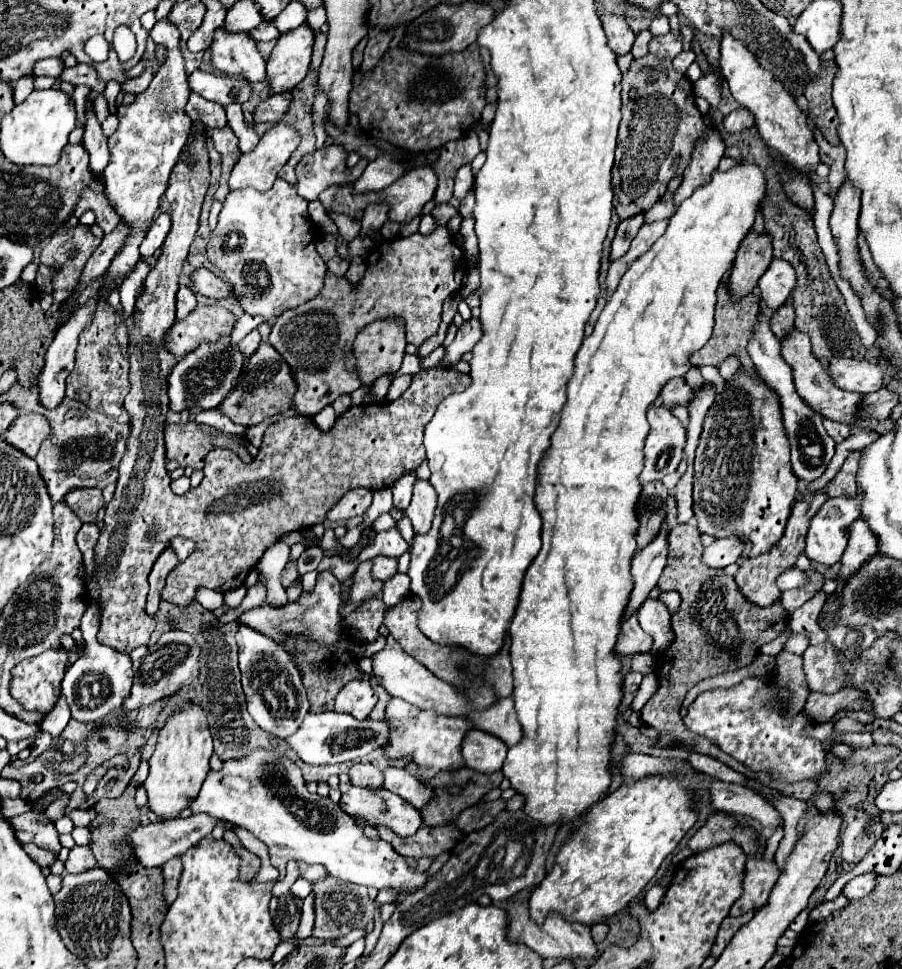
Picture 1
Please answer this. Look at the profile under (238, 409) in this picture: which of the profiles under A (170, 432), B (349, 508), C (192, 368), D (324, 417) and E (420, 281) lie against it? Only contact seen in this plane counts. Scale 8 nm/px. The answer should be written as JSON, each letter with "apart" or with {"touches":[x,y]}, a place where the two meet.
{"A":"apart","B":"apart","C":{"touches":[233,386]},"D":"apart","E":{"touches":[289,367]}}

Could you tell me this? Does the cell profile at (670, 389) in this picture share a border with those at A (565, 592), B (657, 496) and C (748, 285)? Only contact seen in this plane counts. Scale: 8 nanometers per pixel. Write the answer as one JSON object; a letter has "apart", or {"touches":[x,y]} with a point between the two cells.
{"A":{"touches":[667,381]},"B":"apart","C":"apart"}

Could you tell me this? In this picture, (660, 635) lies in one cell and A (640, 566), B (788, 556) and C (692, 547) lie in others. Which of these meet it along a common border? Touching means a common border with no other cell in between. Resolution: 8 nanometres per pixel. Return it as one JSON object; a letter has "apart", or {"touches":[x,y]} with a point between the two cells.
{"A":{"touches":[641,605]},"B":"apart","C":{"touches":[674,637]}}

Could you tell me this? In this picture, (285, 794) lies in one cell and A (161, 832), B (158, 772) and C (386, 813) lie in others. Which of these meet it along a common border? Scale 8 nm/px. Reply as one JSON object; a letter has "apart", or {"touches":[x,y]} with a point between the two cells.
{"A":{"touches":[206,813]},"B":{"touches":[199,788]},"C":{"touches":[345,811]}}

